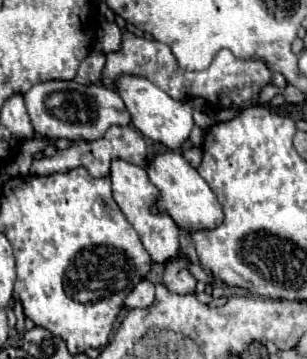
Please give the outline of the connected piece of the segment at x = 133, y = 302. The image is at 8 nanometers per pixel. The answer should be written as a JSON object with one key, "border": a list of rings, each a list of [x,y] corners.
{"border":[[[142,280],[136,284],[136,288],[130,292],[130,296],[126,298],[126,308],[148,308],[148,304],[152,304],[156,298],[154,292],[154,284],[148,280]]]}

